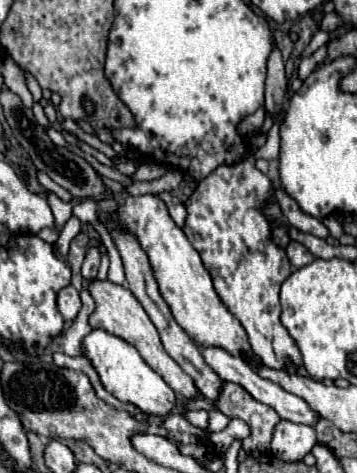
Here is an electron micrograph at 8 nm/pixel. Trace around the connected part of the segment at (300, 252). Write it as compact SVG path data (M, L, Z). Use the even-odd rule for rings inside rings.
M293 240L287 244L287 256L289 256L289 262L295 268L301 268L301 266L305 266L305 264L309 264L309 262L315 260L315 256L303 244L293 242Z

